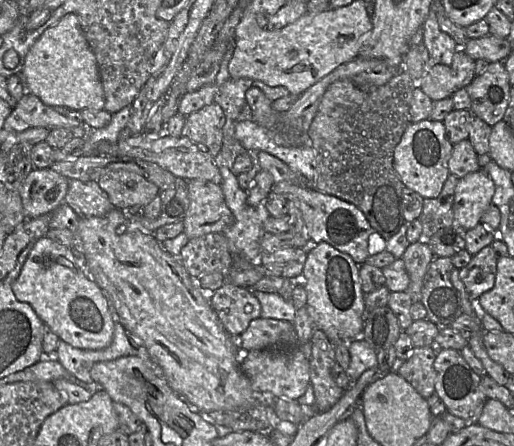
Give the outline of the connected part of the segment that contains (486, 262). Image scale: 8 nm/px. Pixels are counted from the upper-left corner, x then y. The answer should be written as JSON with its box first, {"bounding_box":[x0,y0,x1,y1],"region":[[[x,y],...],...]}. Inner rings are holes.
{"bounding_box":[459,245,497,300],"region":[[[489,245],[473,255],[466,267],[459,269],[459,277],[472,300],[493,288],[497,260],[494,249]]]}

